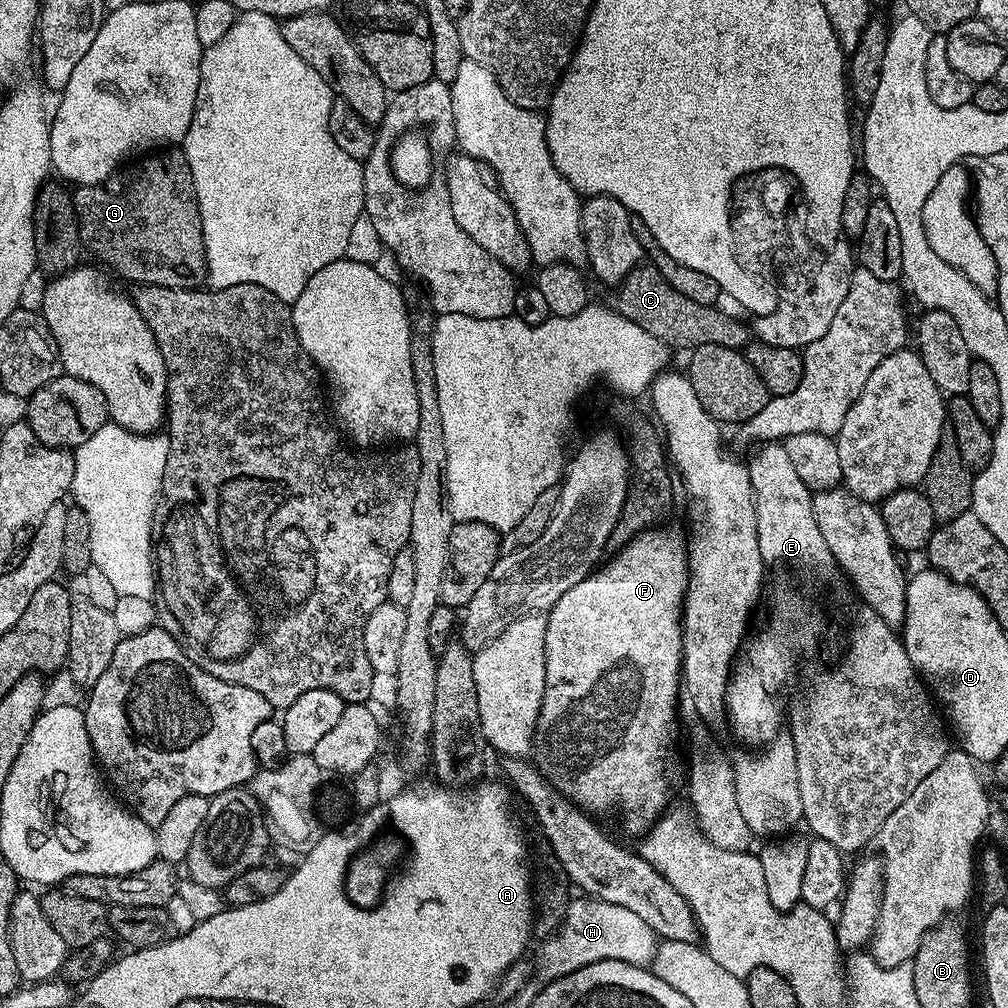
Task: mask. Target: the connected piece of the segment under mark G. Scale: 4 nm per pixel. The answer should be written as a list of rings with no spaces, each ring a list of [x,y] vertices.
[[[160,150],[137,160],[140,161],[129,172],[117,170],[100,184],[86,184],[75,189],[81,241],[87,251],[89,248],[97,252],[109,264],[107,267],[113,273],[116,271],[128,280],[136,280],[132,282],[137,285],[153,284],[167,288],[196,288],[203,285],[208,270],[204,257],[204,235],[196,192],[192,189],[194,178],[183,151]]]

